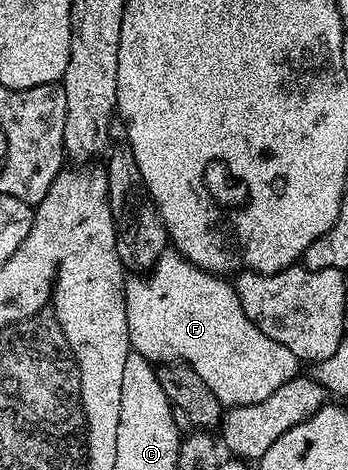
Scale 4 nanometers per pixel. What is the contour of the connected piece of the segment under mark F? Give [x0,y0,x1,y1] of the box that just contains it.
[123,250,301,408]

